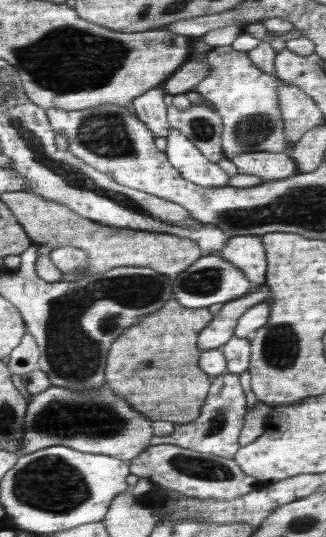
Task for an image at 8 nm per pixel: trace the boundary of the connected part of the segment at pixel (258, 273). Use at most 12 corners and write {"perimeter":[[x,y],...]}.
{"perimeter":[[261,235],[230,237],[217,255],[266,282]]}

